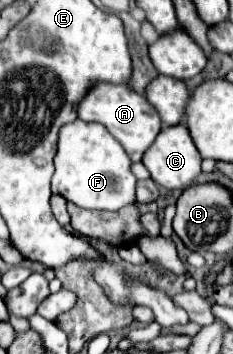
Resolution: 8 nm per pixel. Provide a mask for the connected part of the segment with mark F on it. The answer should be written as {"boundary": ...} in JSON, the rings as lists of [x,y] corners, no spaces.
{"boundary":[[[81,119],[71,121],[59,129],[57,153],[55,153],[55,175],[51,191],[65,197],[83,209],[119,211],[121,207],[135,203],[135,175],[131,173],[131,159],[125,149],[101,123],[85,123]]]}

